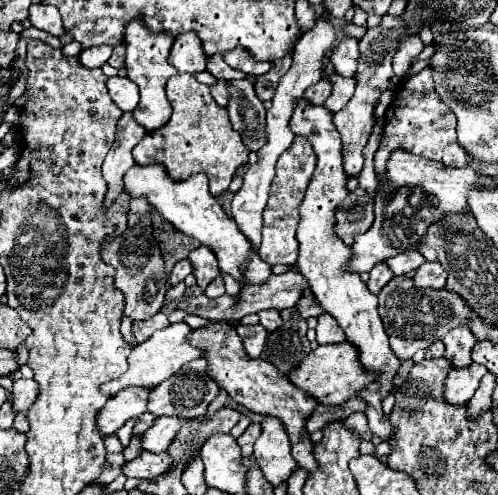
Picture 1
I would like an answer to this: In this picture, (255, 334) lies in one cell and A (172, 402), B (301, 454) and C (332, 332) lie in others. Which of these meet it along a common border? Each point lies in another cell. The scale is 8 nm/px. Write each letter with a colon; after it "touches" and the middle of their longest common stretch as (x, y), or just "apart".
A: apart
B: touches (243, 345)
C: apart

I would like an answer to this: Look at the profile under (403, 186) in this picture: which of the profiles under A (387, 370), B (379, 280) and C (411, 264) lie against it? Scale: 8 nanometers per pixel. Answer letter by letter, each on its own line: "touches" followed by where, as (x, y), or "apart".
A: touches (348, 262)
B: touches (377, 262)
C: touches (401, 252)

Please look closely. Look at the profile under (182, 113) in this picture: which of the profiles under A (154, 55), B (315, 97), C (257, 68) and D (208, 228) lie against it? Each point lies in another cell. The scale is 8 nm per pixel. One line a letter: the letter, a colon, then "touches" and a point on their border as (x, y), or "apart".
A: touches (169, 102)
B: apart
C: apart
D: touches (181, 179)

